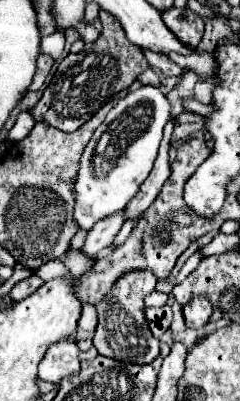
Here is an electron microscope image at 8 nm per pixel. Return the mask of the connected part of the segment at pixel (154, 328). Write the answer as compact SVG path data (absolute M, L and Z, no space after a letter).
M163 305L159 309L145 309L145 317L147 317L147 323L149 323L149 329L153 333L153 337L161 337L169 325L171 325L171 307L169 305Z

